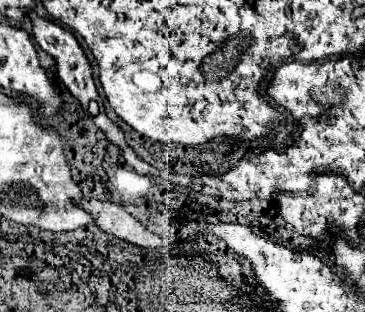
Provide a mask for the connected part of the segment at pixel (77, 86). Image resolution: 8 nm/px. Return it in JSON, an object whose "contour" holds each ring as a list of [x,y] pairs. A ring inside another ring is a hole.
{"contour":[[[33,16],[33,36],[37,40],[37,44],[55,58],[57,62],[57,74],[61,78],[61,82],[67,86],[67,90],[81,102],[81,106],[87,112],[87,108],[91,100],[97,100],[99,94],[93,82],[93,70],[91,70],[91,64],[87,60],[87,56],[83,51],[83,48],[79,46],[77,38],[73,36],[71,30],[51,22],[51,20],[45,20],[45,18],[39,18],[39,16]]]}

